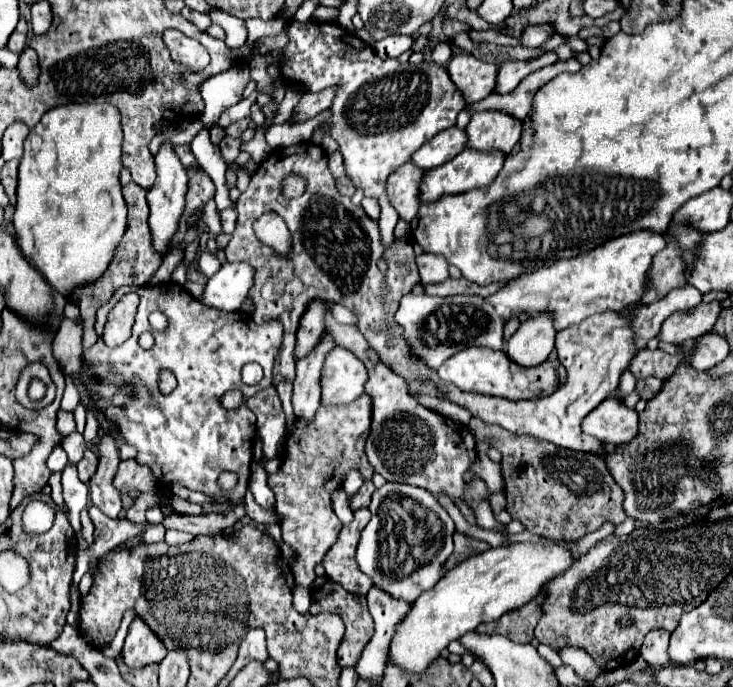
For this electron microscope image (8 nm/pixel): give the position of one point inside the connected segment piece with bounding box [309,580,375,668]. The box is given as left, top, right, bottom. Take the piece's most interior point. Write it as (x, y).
(331, 597)

